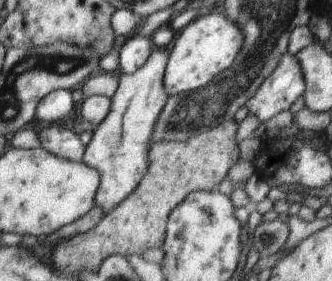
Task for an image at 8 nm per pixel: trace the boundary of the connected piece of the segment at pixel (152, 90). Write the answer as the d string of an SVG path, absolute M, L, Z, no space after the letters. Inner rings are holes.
M171 45L167 48L154 47L149 59L134 74L119 73L118 88L112 97L108 116L95 127L89 145L84 147L82 160L99 173L100 184L94 207L100 208L105 215L117 207L147 173L150 139L168 100L162 83L170 51Z

